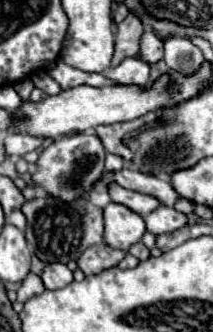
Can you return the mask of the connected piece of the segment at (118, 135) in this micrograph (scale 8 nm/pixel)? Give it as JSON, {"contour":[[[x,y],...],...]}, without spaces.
{"contour":[[[149,112],[149,114],[141,116],[141,118],[131,120],[131,122],[121,122],[121,124],[111,124],[111,126],[99,126],[99,128],[95,128],[95,134],[99,136],[99,140],[103,140],[103,148],[107,148],[107,152],[113,152],[113,154],[121,156],[126,162],[132,163],[133,153],[127,146],[121,143],[123,134],[127,134],[127,132],[131,132],[131,130],[135,130],[135,128],[143,126],[145,122],[151,122],[155,118],[157,118],[157,114]]]}

